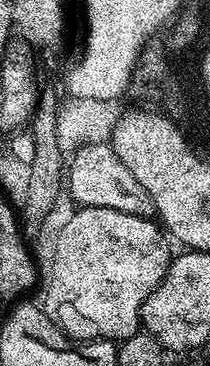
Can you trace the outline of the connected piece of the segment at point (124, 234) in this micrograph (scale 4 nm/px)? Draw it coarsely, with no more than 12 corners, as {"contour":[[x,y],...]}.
{"contour":[[80,206],[54,234],[46,317],[119,344],[174,257],[152,218]]}

